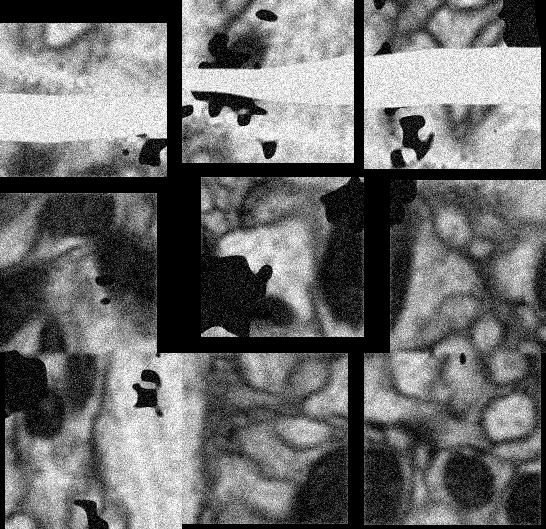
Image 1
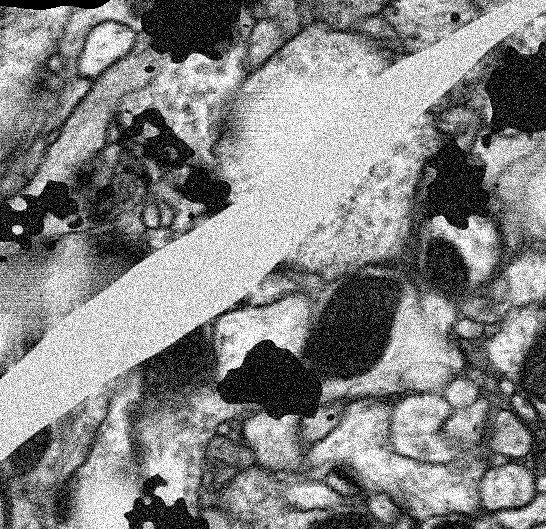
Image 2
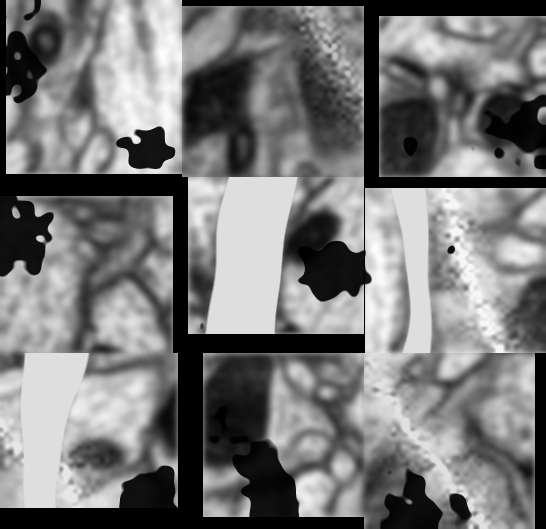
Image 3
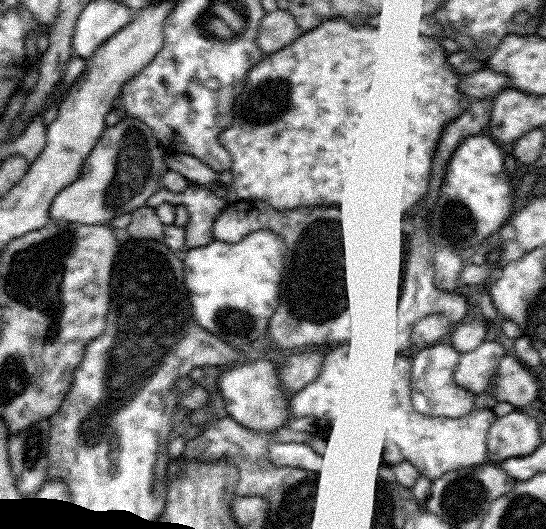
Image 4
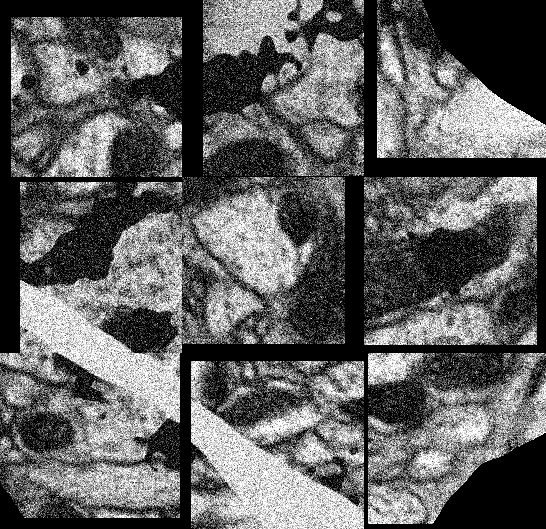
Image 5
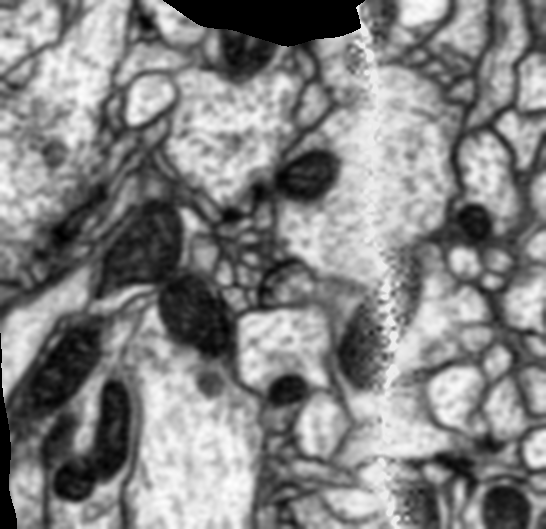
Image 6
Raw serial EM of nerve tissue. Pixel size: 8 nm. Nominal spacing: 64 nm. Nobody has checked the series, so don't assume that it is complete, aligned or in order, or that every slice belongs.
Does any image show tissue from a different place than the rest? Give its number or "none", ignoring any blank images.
none

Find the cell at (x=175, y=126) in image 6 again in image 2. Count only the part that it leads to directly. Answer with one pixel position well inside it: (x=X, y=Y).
(x=182, y=111)

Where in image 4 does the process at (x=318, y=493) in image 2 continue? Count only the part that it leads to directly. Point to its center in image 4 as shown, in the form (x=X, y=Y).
(x=283, y=455)

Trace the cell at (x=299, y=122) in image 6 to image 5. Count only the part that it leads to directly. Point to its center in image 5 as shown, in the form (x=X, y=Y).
(x=19, y=388)

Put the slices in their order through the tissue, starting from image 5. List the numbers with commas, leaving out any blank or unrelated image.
5, 4, 2, 3, 1, 6

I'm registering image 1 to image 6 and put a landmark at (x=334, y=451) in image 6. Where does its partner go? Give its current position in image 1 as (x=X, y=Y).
(x=281, y=384)

